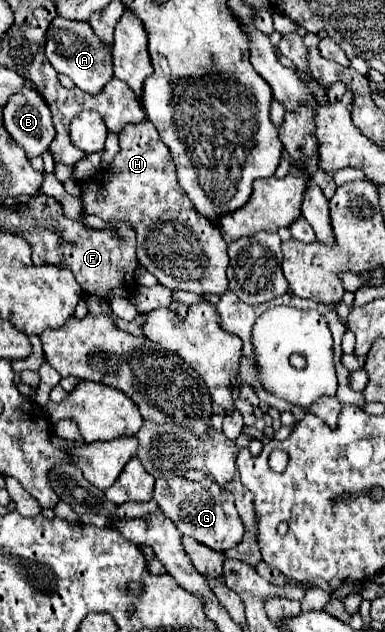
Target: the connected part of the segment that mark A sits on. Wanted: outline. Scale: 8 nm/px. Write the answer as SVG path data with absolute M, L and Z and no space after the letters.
M58 16L58 20L52 22L52 28L48 28L46 56L48 62L56 68L56 72L66 74L80 90L88 94L100 94L108 80L114 76L110 46L104 44L94 32L84 30L88 30L88 22L76 22Z

